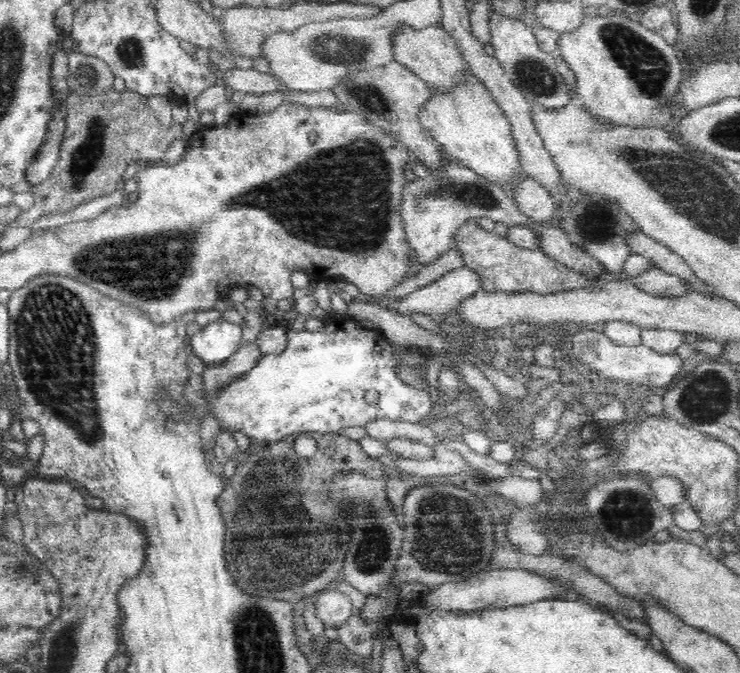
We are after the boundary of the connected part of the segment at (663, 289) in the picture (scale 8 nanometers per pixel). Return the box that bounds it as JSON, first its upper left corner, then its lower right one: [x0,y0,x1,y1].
[632,266,695,298]

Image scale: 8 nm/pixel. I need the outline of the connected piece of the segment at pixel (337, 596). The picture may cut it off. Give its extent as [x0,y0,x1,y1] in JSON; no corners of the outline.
[315,588,352,628]

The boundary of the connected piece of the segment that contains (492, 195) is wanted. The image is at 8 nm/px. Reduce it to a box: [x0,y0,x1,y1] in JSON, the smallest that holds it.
[402,160,544,265]

